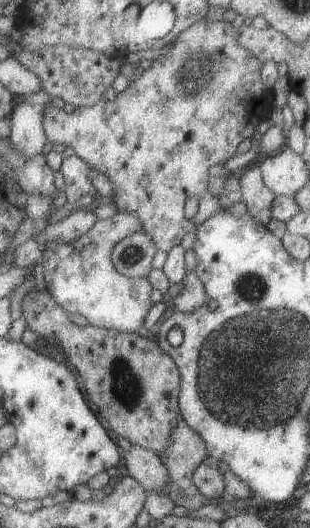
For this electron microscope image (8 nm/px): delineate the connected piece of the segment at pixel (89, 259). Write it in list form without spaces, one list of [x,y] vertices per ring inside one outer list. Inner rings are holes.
[[[119,212],[112,218],[102,219],[88,234],[82,236],[76,242],[70,244],[58,244],[48,242],[44,260],[47,286],[56,298],[58,304],[63,306],[70,314],[85,316],[92,325],[97,327],[117,330],[124,333],[138,333],[144,326],[150,312],[157,312],[159,306],[152,300],[152,292],[155,286],[149,277],[130,278],[116,268],[114,251],[118,243],[128,236],[134,236],[136,232],[145,230],[144,221],[140,216],[131,212]]]

